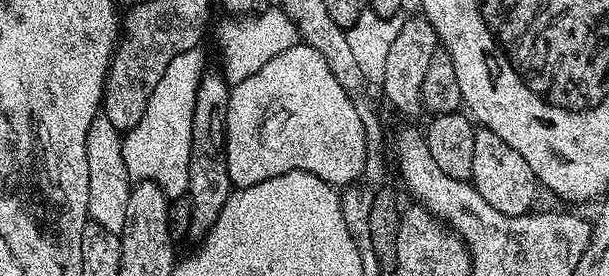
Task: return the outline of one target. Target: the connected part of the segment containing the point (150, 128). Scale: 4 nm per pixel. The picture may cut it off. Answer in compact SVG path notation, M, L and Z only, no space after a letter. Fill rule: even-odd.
M190 49L177 55L177 59L173 59L173 63L165 67L165 75L161 75L161 83L157 83L156 89L153 90L149 107L145 107L145 115L141 115L141 123L122 134L125 171L131 182L162 182L167 153L182 154L185 143L191 140L195 96L205 72L201 54L199 49Z

